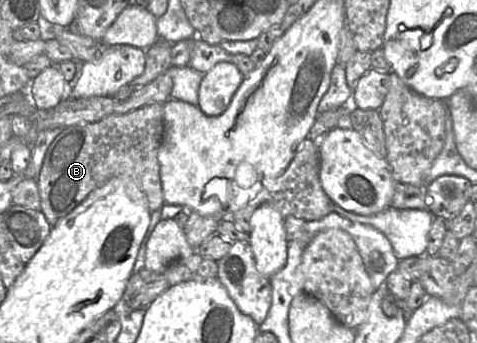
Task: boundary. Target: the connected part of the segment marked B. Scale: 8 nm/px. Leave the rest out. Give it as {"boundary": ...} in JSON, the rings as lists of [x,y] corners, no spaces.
{"boundary":[[[155,103],[126,113],[111,114],[96,122],[66,127],[50,144],[36,178],[41,212],[53,227],[95,189],[117,177],[132,178],[143,191],[149,210],[161,209],[164,196],[158,151],[164,122],[164,103]]]}

